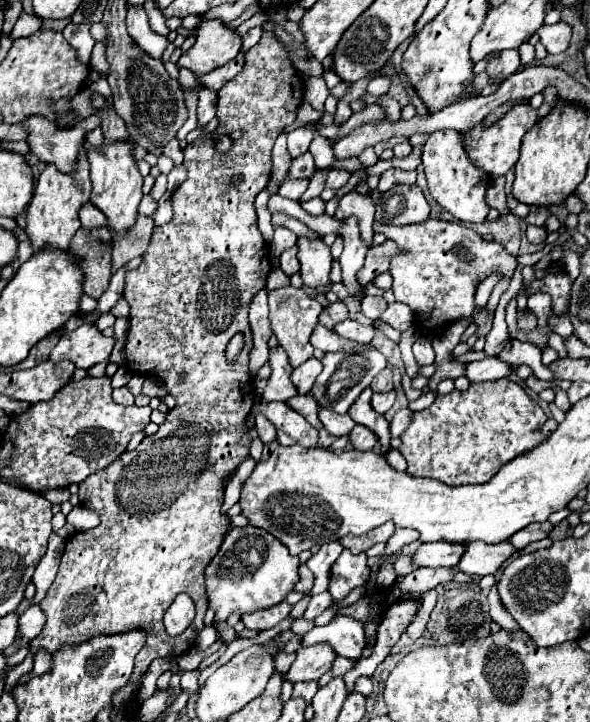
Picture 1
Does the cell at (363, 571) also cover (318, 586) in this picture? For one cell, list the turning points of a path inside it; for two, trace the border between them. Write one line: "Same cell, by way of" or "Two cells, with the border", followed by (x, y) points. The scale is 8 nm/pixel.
Two cells, with the border (327, 591), (330, 581), (330, 570), (344, 548)

